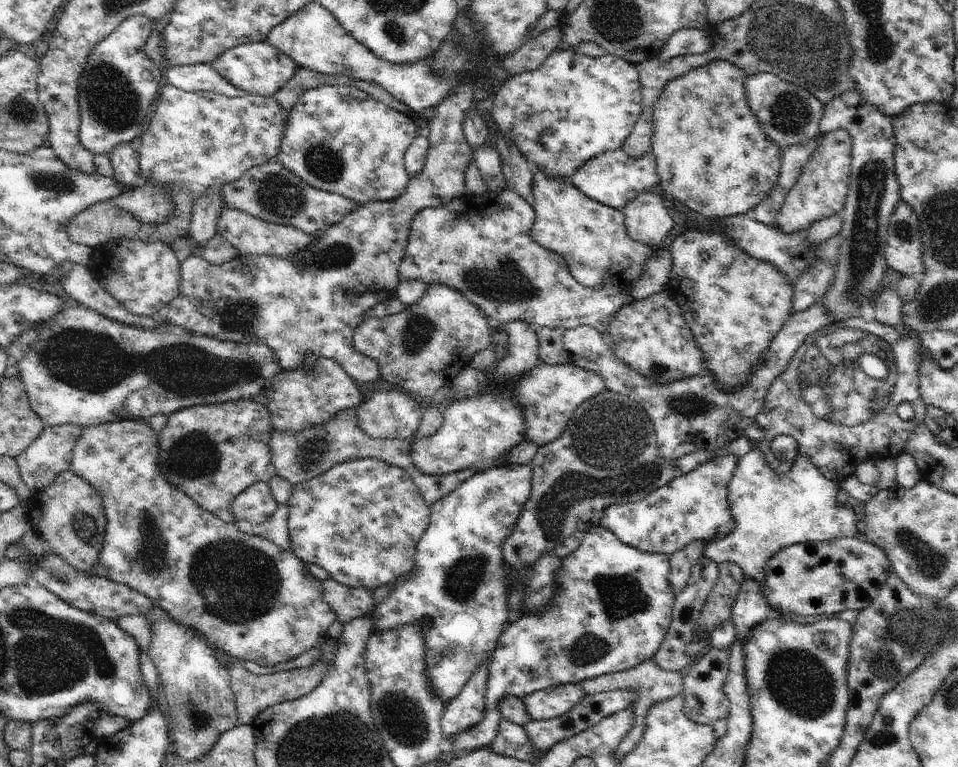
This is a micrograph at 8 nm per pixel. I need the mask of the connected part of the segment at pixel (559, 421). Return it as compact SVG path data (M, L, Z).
M537 364L529 370L529 373L525 374L525 377L520 377L517 380L517 385L513 386L513 398L517 399L517 404L521 407L521 412L525 418L524 434L526 440L524 441L534 443L539 447L554 442L557 438L560 438L574 410L586 399L592 398L604 390L606 390L605 382L598 373L574 365Z

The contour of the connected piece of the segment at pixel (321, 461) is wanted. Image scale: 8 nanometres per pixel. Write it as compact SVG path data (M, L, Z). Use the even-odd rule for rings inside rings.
M432 404L423 411L423 417L413 437L406 440L400 439L375 439L368 436L360 427L356 407L339 410L333 417L326 421L324 426L312 425L309 429L301 433L279 433L271 431L271 435L267 440L270 445L275 471L282 478L291 482L293 486L309 481L311 478L324 474L333 466L345 463L354 459L378 459L391 465L396 465L406 469L408 474L415 480L418 490L421 492L422 498L426 504L431 506L444 498L453 490L456 490L460 483L468 480L472 475L479 472L478 469L465 468L450 474L442 476L423 475L411 461L409 446L412 441L428 438L432 436L443 423L442 408Z

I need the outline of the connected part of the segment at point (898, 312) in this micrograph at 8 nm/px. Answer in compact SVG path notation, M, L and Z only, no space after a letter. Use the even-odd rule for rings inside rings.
M892 288L880 291L872 301L875 309L875 319L883 325L894 327L901 335L908 335L910 330L903 321L903 302Z

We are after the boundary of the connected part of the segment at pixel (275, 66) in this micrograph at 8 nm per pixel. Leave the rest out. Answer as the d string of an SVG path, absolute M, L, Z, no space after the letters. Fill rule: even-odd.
M267 40L231 48L210 64L234 86L261 97L275 95L300 70L297 62Z

